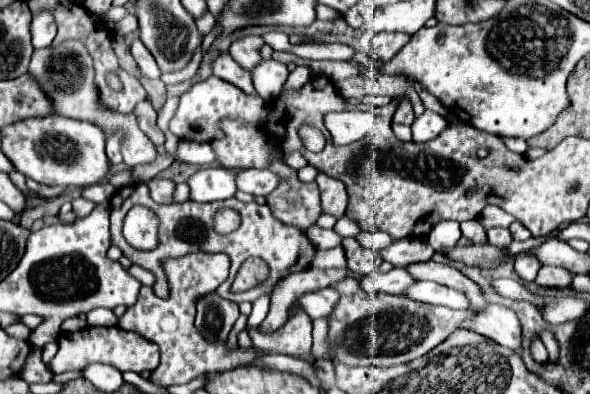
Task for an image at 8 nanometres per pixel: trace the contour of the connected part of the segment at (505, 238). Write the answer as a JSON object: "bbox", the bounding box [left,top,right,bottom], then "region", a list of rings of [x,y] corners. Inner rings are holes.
{"bbox":[489,227,513,247],"region":[[[501,227],[489,229],[489,243],[491,245],[505,247],[505,245],[511,245],[511,241],[513,241],[513,237],[511,237],[511,231],[509,229],[501,229]]]}

